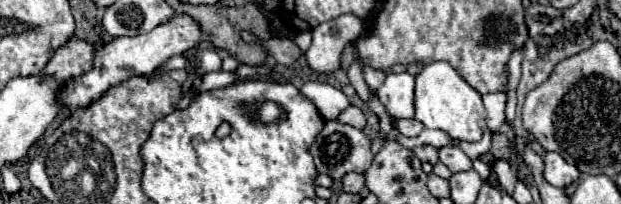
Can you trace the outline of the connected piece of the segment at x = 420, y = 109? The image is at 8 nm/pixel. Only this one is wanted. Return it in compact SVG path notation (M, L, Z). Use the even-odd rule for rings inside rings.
M445 61L425 65L415 83L415 119L427 129L439 129L455 141L479 141L485 129L481 95Z

